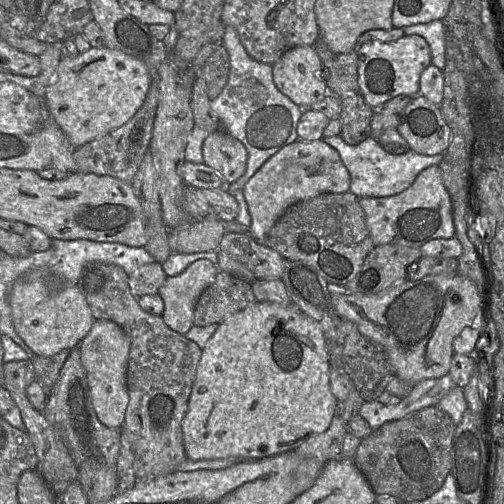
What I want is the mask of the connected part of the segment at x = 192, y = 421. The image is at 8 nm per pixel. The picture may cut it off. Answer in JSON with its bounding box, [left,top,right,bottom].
[182,301,339,461]

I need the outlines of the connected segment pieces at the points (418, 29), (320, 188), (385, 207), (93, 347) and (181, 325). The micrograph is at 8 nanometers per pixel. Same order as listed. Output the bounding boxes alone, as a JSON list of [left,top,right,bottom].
[[402,19,445,71],[242,138,349,239],[359,165,455,247],[79,319,130,429],[158,259,217,335]]

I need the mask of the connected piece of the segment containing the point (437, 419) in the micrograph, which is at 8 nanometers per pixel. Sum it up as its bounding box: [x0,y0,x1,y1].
[353,406,456,503]

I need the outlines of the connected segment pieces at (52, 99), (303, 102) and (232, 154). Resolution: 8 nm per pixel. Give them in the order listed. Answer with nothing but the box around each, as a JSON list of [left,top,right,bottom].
[[46,46,151,148],[272,46,329,109],[202,128,247,184]]

